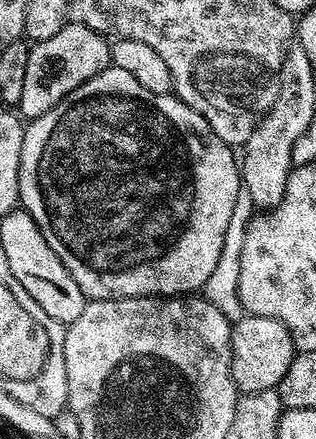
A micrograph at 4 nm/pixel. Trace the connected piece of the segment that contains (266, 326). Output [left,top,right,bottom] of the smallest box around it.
[231,314,297,392]

